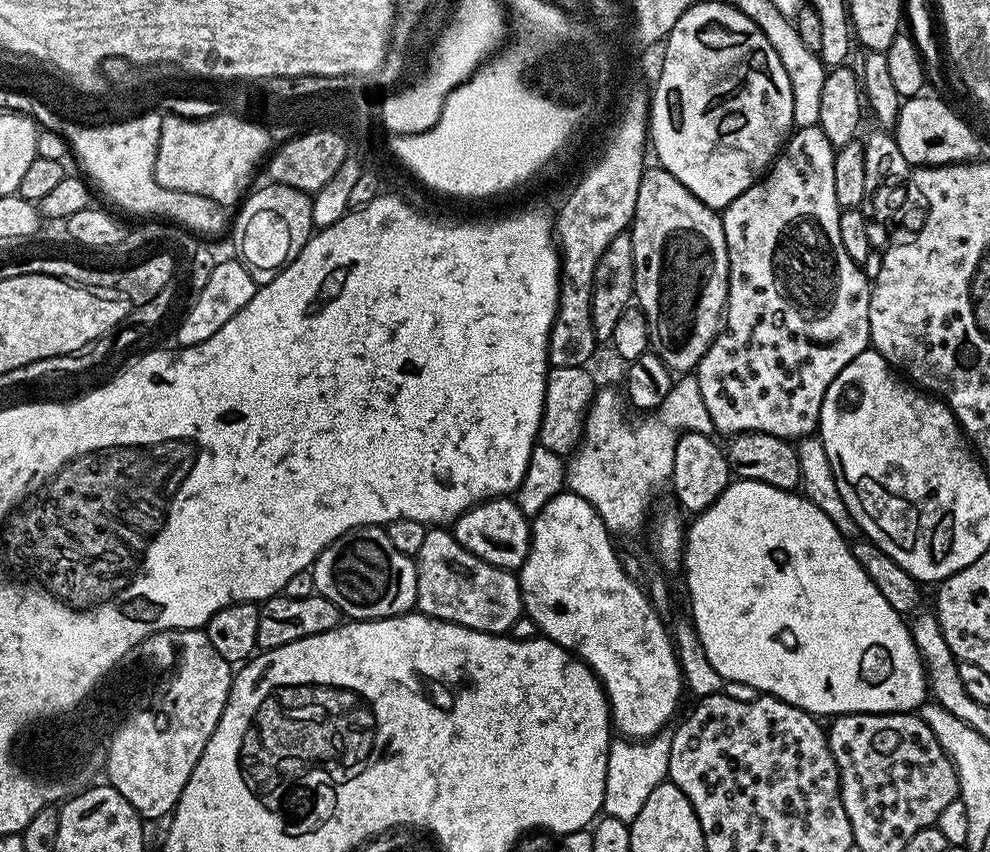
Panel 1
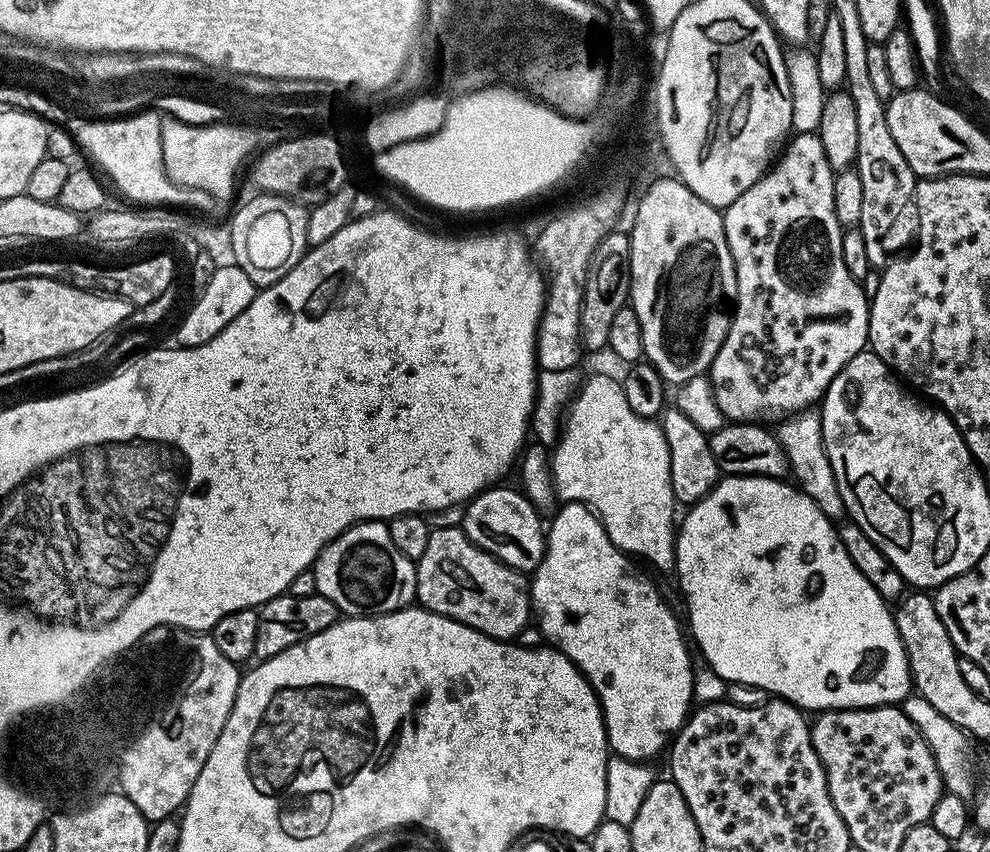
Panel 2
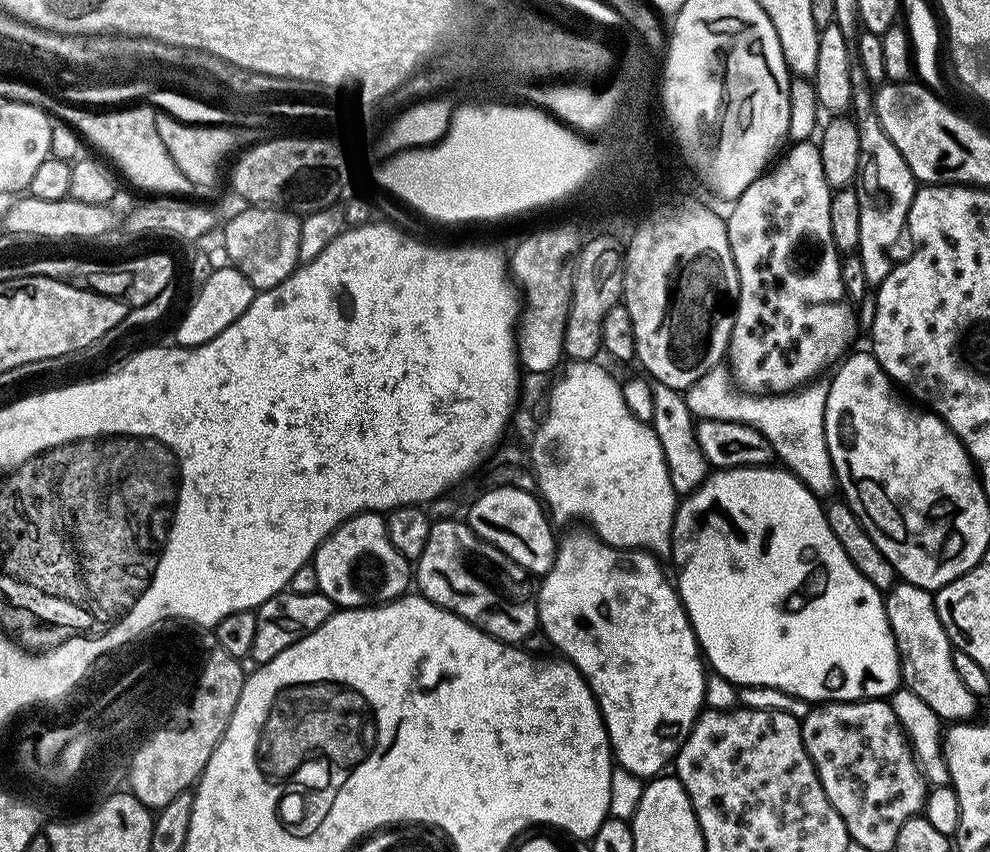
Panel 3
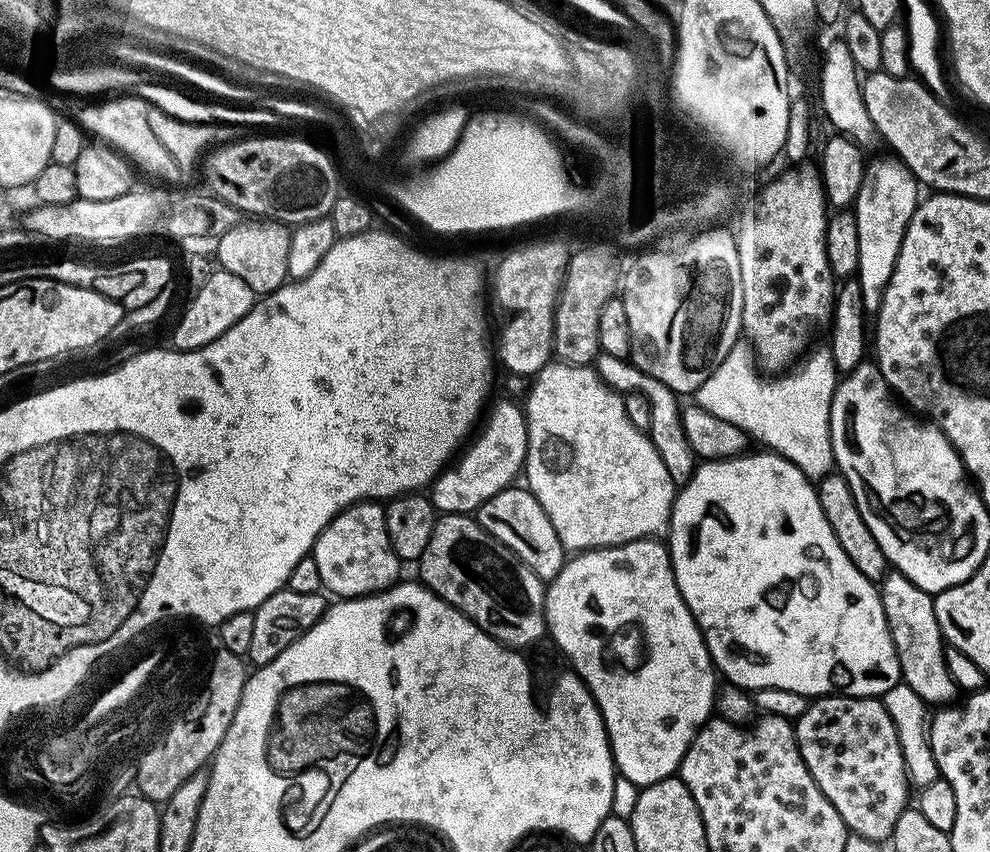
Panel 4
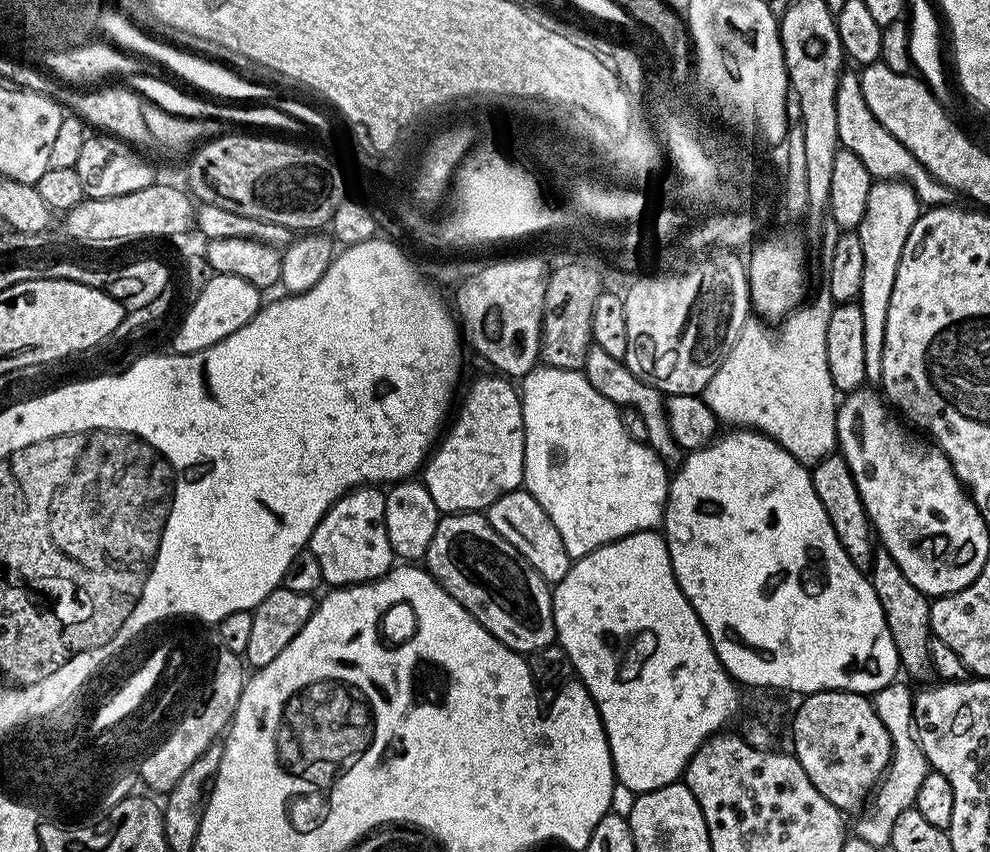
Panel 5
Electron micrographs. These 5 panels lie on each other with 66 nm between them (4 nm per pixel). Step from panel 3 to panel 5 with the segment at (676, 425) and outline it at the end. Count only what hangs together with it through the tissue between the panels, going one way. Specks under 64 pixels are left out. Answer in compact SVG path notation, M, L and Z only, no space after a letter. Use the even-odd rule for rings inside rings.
M595 346L586 354L586 362L582 371L584 377L590 382L590 386L594 386L594 390L598 390L598 394L602 394L602 398L610 398L616 401L617 405L633 408L638 410L638 414L642 414L642 422L646 422L646 443L649 448L656 451L656 455L661 460L671 462L671 460L679 461L681 459L682 450L674 442L674 434L670 434L670 422L666 422L665 393L635 376L624 365L623 360L610 358L610 354L606 354L606 350Z

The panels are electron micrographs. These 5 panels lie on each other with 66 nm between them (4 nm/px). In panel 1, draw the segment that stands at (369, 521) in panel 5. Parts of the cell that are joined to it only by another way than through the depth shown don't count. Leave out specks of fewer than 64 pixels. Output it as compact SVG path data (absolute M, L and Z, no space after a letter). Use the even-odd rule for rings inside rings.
M383 527L347 532L322 550L310 571L316 592L334 602L349 621L385 620L416 608L416 561L390 543Z

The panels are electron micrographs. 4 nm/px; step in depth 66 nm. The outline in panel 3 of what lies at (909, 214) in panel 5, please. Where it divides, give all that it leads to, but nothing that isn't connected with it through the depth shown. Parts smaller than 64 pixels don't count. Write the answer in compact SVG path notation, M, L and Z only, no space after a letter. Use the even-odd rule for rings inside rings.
M859 62L852 65L851 109L854 111L860 143L860 170L854 188L858 198L858 214L862 214L858 229L858 255L866 274L866 282L869 286L878 286L886 274L890 274L893 266L893 261L888 260L888 248L899 242L900 235L905 235L908 211L916 197L918 181L910 166L906 166L906 158L898 154L898 146L894 146L886 130L882 130L882 122L878 122L874 88Z

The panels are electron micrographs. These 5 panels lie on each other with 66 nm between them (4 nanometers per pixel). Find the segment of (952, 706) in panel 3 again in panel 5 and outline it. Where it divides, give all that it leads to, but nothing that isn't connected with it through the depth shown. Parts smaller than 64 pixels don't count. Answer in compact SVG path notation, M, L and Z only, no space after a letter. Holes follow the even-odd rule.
M883 550L872 553L872 571L870 573L872 589L884 611L886 626L890 630L890 638L894 638L894 646L898 650L900 667L909 672L916 680L924 680L933 675L930 662L930 642L932 641L932 623L930 622L930 600L923 592L902 574L898 562Z

